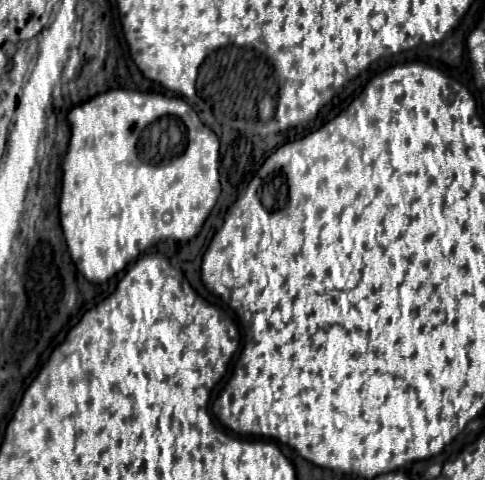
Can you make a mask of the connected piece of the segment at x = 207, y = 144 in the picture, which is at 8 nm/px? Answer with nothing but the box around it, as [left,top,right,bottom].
[60,90,220,282]

